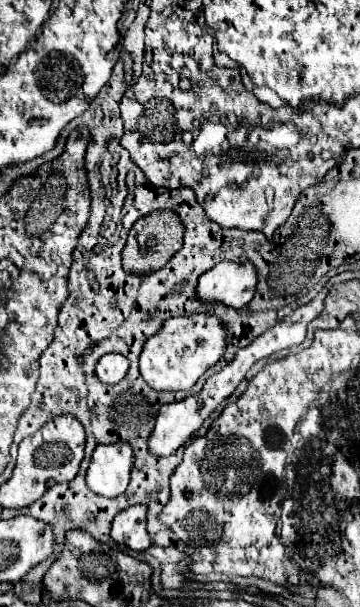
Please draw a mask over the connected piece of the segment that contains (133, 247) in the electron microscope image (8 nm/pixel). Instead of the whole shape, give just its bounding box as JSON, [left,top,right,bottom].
[122,209,184,275]

